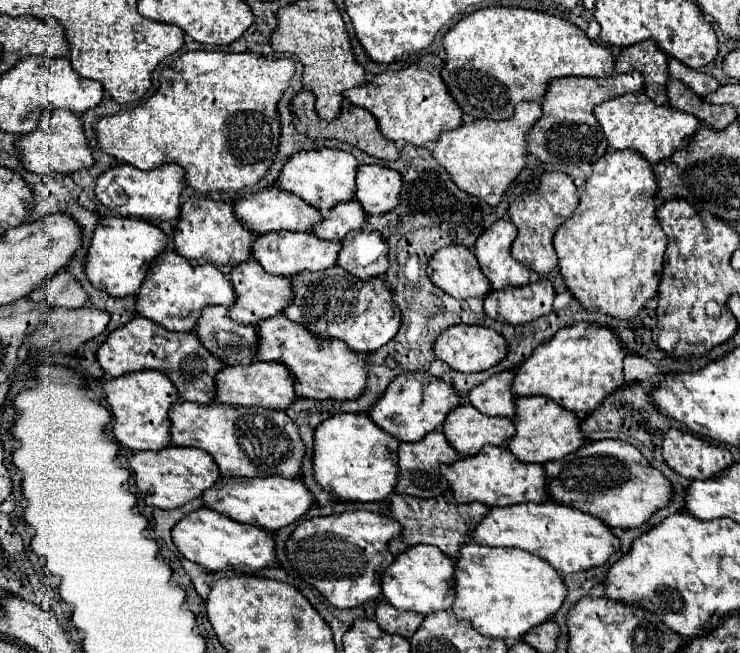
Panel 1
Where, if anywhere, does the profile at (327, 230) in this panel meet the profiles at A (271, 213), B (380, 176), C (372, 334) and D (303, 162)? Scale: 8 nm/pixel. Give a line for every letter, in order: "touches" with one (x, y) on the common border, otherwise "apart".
A: touches (318, 223)
B: touches (361, 205)
C: apart
D: touches (338, 204)

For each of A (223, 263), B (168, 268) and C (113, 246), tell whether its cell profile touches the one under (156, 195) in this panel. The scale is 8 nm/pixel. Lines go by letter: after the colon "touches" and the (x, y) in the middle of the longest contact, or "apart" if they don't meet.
A: touches (179, 212)
B: apart
C: touches (134, 217)

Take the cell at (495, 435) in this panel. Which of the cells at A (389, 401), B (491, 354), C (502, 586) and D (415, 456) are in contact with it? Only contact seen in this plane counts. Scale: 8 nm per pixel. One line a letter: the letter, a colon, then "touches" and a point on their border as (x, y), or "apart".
A: touches (448, 413)
B: apart
C: apart
D: touches (451, 444)

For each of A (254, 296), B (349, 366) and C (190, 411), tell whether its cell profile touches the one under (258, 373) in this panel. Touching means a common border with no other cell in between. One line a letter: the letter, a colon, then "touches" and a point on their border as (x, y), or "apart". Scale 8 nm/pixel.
A: apart
B: touches (286, 368)
C: touches (249, 406)

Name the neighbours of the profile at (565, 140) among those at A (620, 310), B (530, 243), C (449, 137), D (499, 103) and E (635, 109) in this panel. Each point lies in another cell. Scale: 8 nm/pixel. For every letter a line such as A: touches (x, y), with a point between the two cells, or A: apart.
A: touches (591, 169)
B: touches (568, 176)
C: touches (531, 128)
D: touches (574, 76)
E: touches (597, 118)

